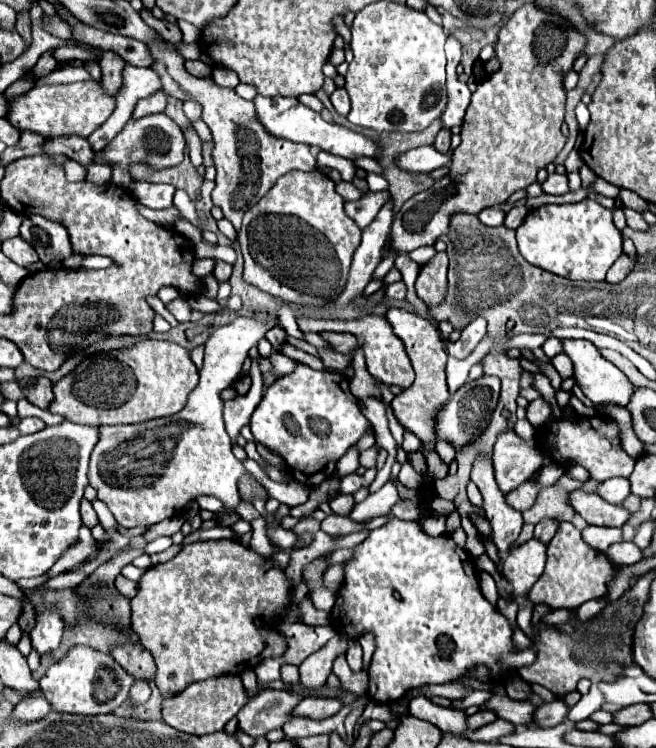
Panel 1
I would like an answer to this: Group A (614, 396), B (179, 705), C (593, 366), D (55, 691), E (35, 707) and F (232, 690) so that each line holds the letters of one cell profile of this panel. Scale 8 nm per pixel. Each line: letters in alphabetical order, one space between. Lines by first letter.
A C
B F
D
E

